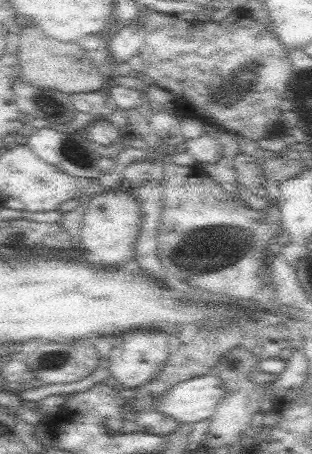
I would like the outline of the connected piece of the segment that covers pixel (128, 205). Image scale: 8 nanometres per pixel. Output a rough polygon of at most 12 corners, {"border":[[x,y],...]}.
{"border":[[127,186],[92,197],[78,230],[88,261],[134,259],[142,220]]}

